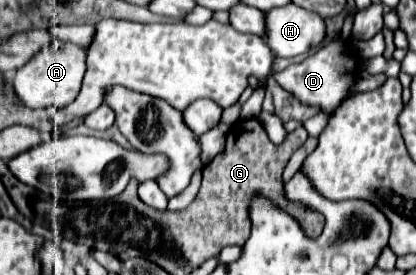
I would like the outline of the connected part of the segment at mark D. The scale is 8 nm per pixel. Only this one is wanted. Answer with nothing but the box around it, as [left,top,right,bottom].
[275,41,359,111]

